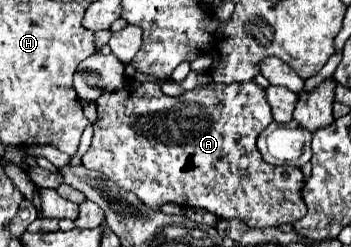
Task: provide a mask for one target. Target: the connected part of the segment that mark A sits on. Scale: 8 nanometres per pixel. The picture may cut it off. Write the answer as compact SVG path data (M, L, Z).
M130 77L128 87L124 85L112 93L100 95L96 99L96 107L98 107L98 121L94 123L92 145L90 145L88 153L82 157L82 163L86 169L94 169L98 173L104 173L120 189L132 191L146 207L160 209L164 203L178 203L182 207L202 207L220 219L242 219L252 229L268 229L268 227L278 227L282 223L296 223L300 217L304 217L306 205L300 197L300 189L302 189L302 181L304 181L302 171L298 167L288 167L288 165L282 165L282 167L268 165L266 161L262 161L260 151L256 149L256 137L270 125L270 121L274 121L274 119L270 119L270 105L268 105L266 93L260 85L256 85L252 81L248 81L244 85L240 85L240 83L236 83L236 85L206 83L206 85L200 85L198 89L184 91L180 97L168 97L160 91L160 85L156 81L136 81Z

